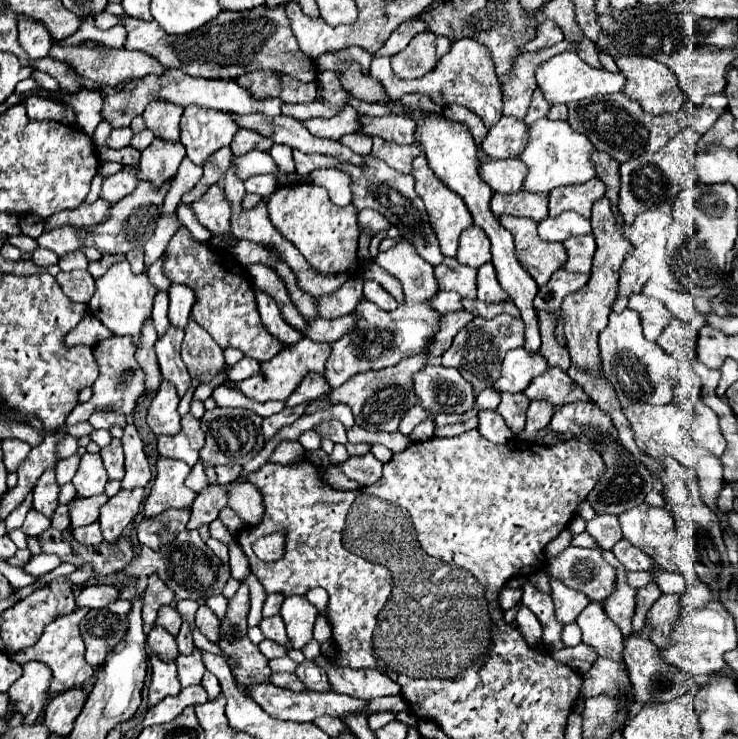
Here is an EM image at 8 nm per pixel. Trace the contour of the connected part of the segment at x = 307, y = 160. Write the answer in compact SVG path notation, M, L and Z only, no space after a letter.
M294 149L294 163L296 163L296 173L300 177L306 177L310 171L318 167L338 167L340 169L340 163L336 163L336 159L328 159L324 155L306 155L298 149Z

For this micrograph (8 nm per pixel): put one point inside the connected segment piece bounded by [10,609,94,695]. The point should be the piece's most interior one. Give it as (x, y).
(61, 647)

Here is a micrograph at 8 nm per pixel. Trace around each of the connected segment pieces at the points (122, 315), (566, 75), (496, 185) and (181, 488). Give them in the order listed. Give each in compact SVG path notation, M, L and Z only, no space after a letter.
M128 261L116 263L112 265L106 275L102 275L100 279L96 279L96 291L88 303L88 311L96 317L96 319L104 319L102 315L106 315L106 327L114 333L114 335L130 335L134 339L134 343L138 343L140 337L140 327L142 323L150 317L152 313L152 299L156 295L156 289L150 285L146 275L134 275L130 271Z
M564 51L560 55L554 55L552 59L548 59L544 65L538 67L536 71L536 81L538 87L544 91L546 99L550 103L568 103L568 101L580 101L580 99L590 99L592 95L600 95L600 93L616 93L624 87L624 75L618 73L610 73L606 69L598 69L598 67L590 67L588 63L584 63L574 51Z
M518 157L516 159L502 159L502 161L488 159L488 161L480 163L480 177L496 193L518 193L518 191L522 191L526 173L528 173L528 167Z
M160 457L156 481L148 499L144 501L144 515L156 517L166 509L190 509L196 493L184 485L188 475L190 467L186 463Z

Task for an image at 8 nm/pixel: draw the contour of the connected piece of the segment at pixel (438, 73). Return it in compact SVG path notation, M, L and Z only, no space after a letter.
M464 37L456 39L452 43L448 55L444 55L438 61L438 65L420 79L404 81L404 79L396 77L390 67L390 57L376 57L372 61L368 75L382 83L382 87L384 87L386 95L392 99L392 103L400 103L402 95L406 95L406 93L422 93L422 95L428 95L432 99L432 103L436 103L440 107L446 107L452 103L468 107L484 121L486 127L496 125L498 119L502 117L502 91L500 91L498 77L494 73L494 61L490 57L490 49L484 47L484 43L478 43L476 39L464 39Z

